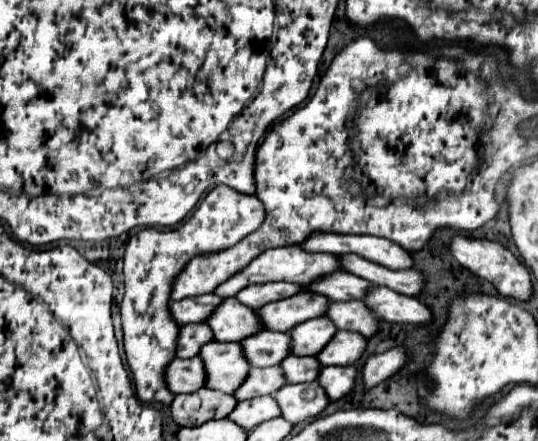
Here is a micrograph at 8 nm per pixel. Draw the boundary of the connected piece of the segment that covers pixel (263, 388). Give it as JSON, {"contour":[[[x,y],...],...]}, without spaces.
{"contour":[[[279,366],[271,368],[251,368],[243,384],[233,392],[235,400],[247,400],[247,398],[257,398],[265,394],[273,394],[277,388],[285,384],[285,378],[281,376]]]}

